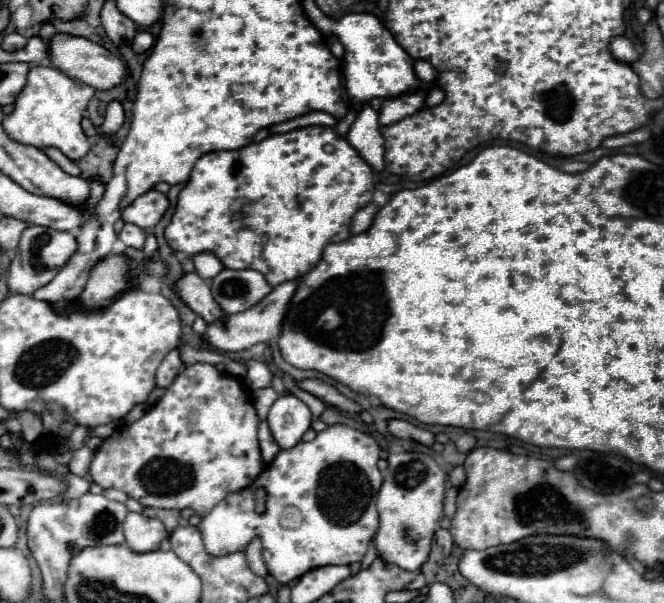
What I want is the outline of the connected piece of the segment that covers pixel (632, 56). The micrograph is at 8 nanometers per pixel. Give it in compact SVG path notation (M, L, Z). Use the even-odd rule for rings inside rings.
M615 36L611 42L609 42L609 50L611 54L619 60L619 62L633 62L639 58L639 54L635 52L633 44L625 38L625 36Z

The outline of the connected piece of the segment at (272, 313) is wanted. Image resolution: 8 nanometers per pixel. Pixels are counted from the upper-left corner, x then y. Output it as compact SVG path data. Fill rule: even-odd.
M289 280L289 282L283 282L281 286L275 286L271 294L267 294L257 306L245 310L245 312L239 312L239 314L231 314L227 316L225 320L221 322L213 322L209 324L207 332L205 332L205 338L211 346L215 346L217 350L223 350L223 352L237 352L237 350L247 350L251 348L253 344L259 344L259 342L269 342L271 338L277 338L281 334L281 328L283 328L283 320L285 320L285 314L289 310L289 302L295 294L299 286L299 280Z

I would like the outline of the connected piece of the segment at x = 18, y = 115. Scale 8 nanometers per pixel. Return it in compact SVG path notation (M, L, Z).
M35 66L29 70L27 84L17 96L13 112L3 118L3 128L21 144L31 144L41 150L55 146L71 160L79 160L91 148L91 138L83 132L81 120L85 118L85 110L93 94L95 90L91 86L77 84L53 66Z

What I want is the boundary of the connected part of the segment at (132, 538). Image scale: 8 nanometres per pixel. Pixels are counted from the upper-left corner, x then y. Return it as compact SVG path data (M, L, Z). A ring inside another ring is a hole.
M129 512L125 518L125 542L135 552L151 552L157 550L161 540L167 538L167 530L161 520L149 518L137 512Z

